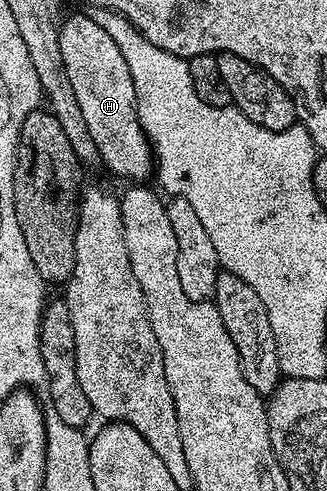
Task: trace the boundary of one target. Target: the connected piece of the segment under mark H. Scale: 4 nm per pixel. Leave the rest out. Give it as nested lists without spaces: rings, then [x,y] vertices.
[[[70,16],[63,23],[61,21],[58,38],[60,54],[64,54],[64,70],[68,70],[68,82],[72,82],[72,94],[76,94],[76,103],[84,114],[84,123],[88,125],[88,134],[92,134],[92,142],[96,142],[102,164],[110,167],[116,175],[123,176],[126,182],[145,181],[145,176],[155,171],[156,161],[150,140],[138,121],[136,90],[132,74],[128,70],[128,62],[124,62],[124,54],[120,54],[116,42],[112,42],[112,37],[92,16]]]

